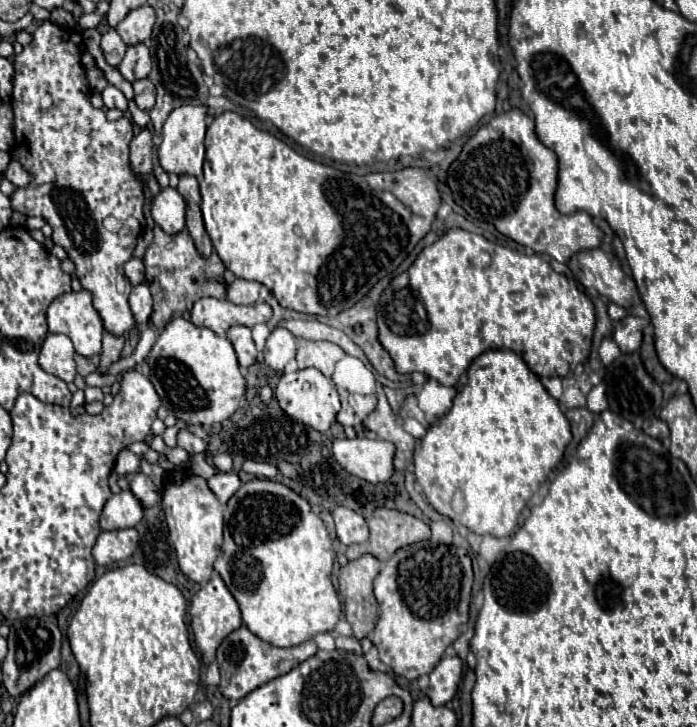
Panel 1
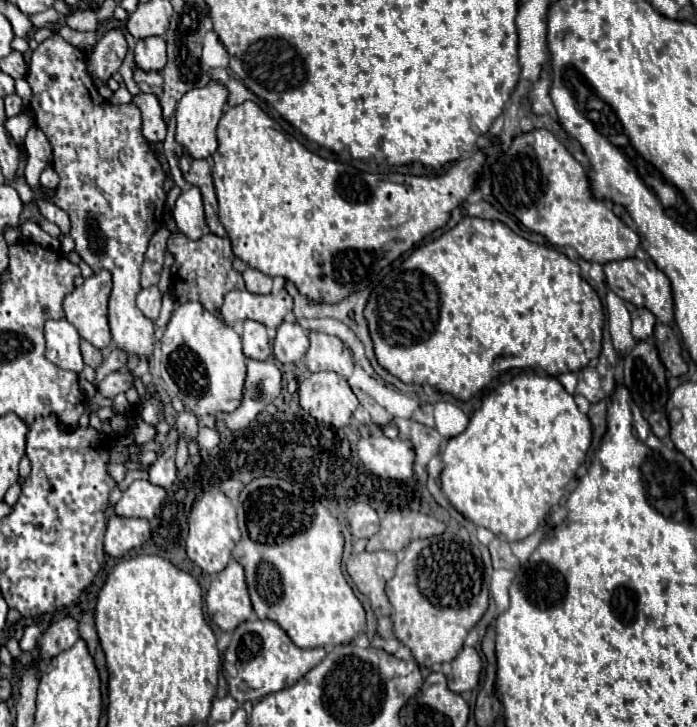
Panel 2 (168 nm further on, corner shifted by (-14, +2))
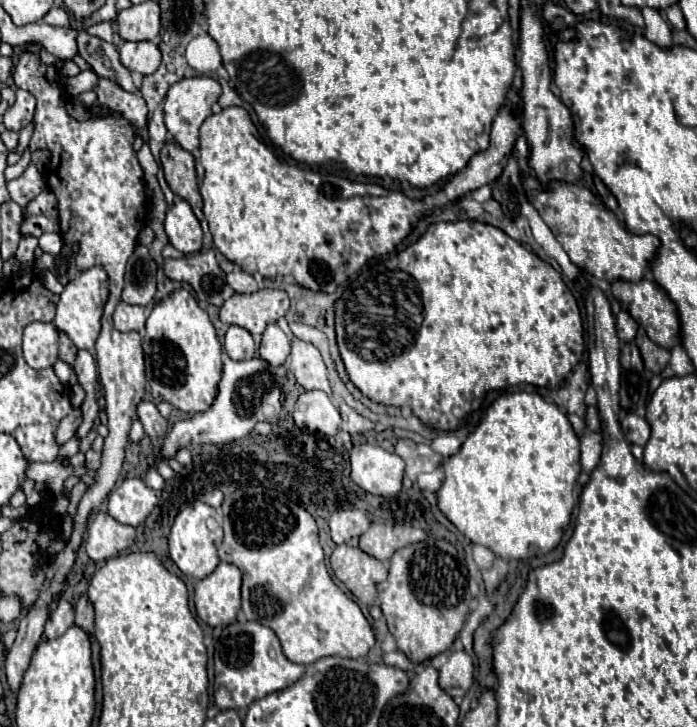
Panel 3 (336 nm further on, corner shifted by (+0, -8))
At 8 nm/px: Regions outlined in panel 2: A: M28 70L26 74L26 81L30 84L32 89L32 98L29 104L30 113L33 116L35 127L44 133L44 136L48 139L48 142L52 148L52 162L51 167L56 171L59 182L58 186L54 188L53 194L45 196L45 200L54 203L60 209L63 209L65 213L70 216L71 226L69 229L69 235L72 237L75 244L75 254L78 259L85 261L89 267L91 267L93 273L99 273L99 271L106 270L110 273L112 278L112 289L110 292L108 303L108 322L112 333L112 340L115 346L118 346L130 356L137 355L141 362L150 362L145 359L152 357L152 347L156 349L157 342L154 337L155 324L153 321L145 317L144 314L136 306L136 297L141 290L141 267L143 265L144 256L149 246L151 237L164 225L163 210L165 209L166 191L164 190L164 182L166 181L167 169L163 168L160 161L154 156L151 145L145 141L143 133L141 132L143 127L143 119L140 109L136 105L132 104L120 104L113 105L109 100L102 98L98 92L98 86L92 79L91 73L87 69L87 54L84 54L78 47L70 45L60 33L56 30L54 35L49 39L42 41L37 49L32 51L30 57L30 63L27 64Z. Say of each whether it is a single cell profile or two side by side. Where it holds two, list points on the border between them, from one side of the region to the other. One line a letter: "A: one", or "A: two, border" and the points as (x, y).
A: one

